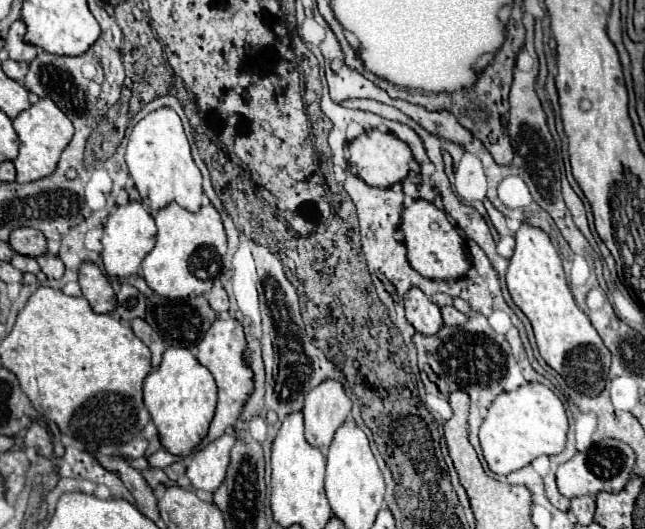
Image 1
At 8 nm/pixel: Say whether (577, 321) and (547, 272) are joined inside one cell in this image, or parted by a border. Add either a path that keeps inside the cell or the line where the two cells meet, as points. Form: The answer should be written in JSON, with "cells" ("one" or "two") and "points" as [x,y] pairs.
{"cells":"one","points":[[558,298]]}

